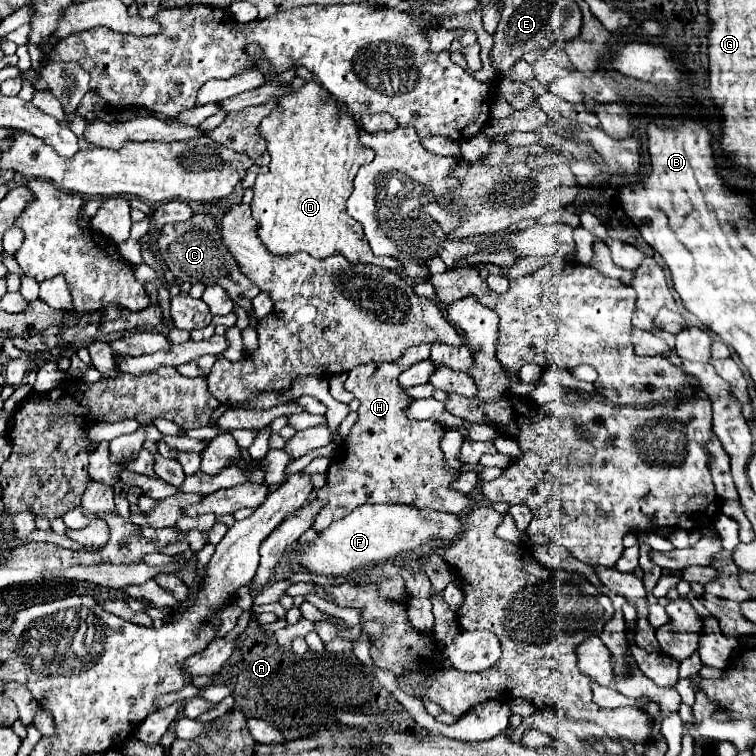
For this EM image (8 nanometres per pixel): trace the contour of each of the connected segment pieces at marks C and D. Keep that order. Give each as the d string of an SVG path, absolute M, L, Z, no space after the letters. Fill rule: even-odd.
M197 214L183 224L167 224L167 228L163 226L163 230L159 230L155 246L157 246L157 254L167 264L167 268L173 272L175 278L181 278L183 282L191 282L191 284L195 284L195 282L219 284L227 290L227 294L231 296L235 306L241 306L249 314L253 312L251 300L261 290L239 272L235 260L229 256L227 248L223 248L223 242L219 238L219 226L217 226L215 218Z
M305 82L295 94L289 94L279 102L281 110L271 112L271 116L263 118L259 124L261 136L269 142L267 150L271 154L271 164L269 174L257 176L257 182L253 186L255 196L251 202L251 210L253 218L257 220L257 236L275 256L307 252L309 256L323 260L333 254L341 254L351 264L375 264L393 268L397 266L393 258L373 256L361 224L345 212L345 202L351 196L353 178L363 164L373 160L373 152L367 148L359 148L359 126L355 118L349 118L331 96L327 96L327 102L323 104L323 94L327 92L323 92L317 82Z

